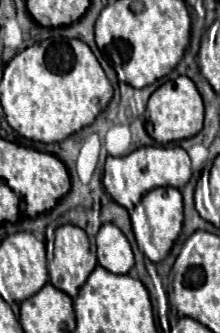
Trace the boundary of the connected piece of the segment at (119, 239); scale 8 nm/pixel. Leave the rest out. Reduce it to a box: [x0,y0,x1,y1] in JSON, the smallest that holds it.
[96,223,134,275]

